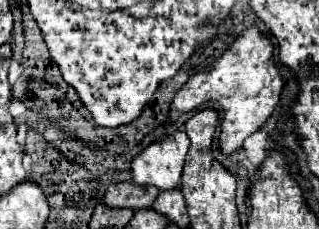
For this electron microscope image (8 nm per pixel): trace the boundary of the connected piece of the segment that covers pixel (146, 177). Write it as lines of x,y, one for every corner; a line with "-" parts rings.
178,130
172,136
144,148
132,162
134,184
156,186
158,190
178,188
188,146
190,142
186,132

